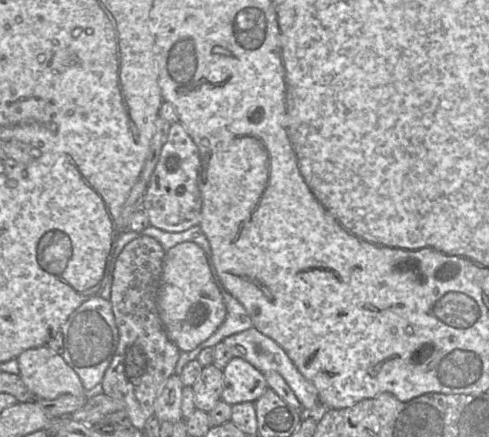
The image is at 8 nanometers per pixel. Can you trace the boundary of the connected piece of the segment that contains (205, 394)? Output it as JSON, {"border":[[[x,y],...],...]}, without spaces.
{"border":[[[213,364],[202,368],[196,382],[191,386],[194,392],[195,408],[210,412],[221,400],[223,372]]]}

